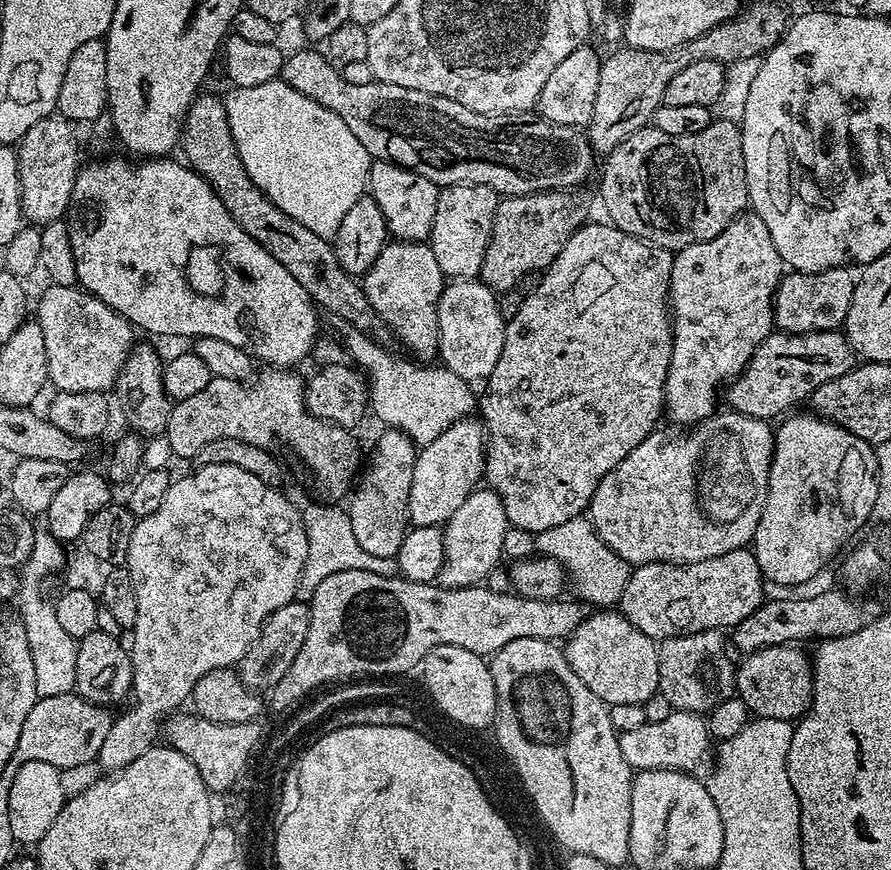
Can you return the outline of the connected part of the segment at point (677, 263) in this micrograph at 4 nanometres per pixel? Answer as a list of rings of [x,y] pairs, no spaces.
[[[748,210],[736,217],[735,220],[722,230],[714,238],[706,242],[691,244],[685,248],[679,249],[673,255],[672,269],[670,270],[670,286],[668,287],[668,306],[672,318],[672,353],[670,354],[670,370],[666,374],[666,386],[664,387],[664,406],[666,416],[673,420],[676,426],[695,426],[704,420],[707,416],[713,415],[717,411],[716,391],[719,390],[720,384],[727,386],[739,376],[740,372],[750,362],[754,350],[762,346],[762,342],[767,336],[772,335],[774,331],[774,321],[772,319],[772,301],[776,299],[776,287],[780,284],[780,277],[785,275],[786,265],[784,259],[774,250],[774,241],[770,238],[770,230],[766,230],[766,222],[758,218],[755,212]]]

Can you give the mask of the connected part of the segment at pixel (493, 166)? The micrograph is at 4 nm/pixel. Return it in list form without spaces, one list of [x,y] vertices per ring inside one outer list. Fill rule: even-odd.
[[[304,48],[301,52],[296,52],[291,56],[291,54],[285,55],[284,57],[284,65],[282,66],[282,70],[280,71],[279,79],[286,81],[290,86],[294,86],[294,90],[298,90],[298,94],[306,94],[308,98],[313,100],[314,102],[318,102],[322,106],[326,106],[333,112],[334,114],[338,114],[338,118],[342,118],[342,122],[346,122],[346,126],[350,126],[350,134],[354,134],[354,138],[358,138],[358,142],[362,142],[362,146],[366,146],[366,150],[369,154],[372,155],[377,160],[391,160],[393,164],[400,164],[404,168],[409,168],[410,170],[414,170],[418,174],[422,174],[422,178],[430,178],[430,182],[434,182],[437,186],[447,186],[450,184],[485,184],[486,186],[490,186],[490,190],[494,190],[501,197],[506,196],[529,196],[532,192],[559,192],[561,190],[576,190],[581,187],[580,183],[583,182],[584,179],[587,178],[588,175],[592,172],[592,167],[595,166],[596,160],[598,164],[598,156],[597,153],[592,150],[592,143],[588,141],[587,135],[579,128],[571,128],[570,126],[558,126],[554,122],[550,122],[549,120],[545,120],[543,118],[535,118],[536,120],[528,120],[532,118],[525,118],[520,114],[482,114],[481,112],[475,112],[474,110],[466,110],[466,106],[461,106],[459,102],[450,102],[450,98],[442,98],[441,96],[435,96],[434,94],[426,94],[422,90],[406,90],[406,86],[390,86],[389,84],[382,84],[379,82],[373,82],[366,86],[360,85],[350,85],[344,81],[344,77],[341,76],[341,73],[338,71],[337,65],[333,64],[331,60],[328,59],[327,55],[323,51],[317,50],[315,52],[312,48]]]

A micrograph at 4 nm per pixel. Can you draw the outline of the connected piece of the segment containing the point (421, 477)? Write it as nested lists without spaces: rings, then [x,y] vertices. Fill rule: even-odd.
[[[465,418],[454,422],[448,430],[442,430],[438,438],[417,451],[408,495],[409,525],[443,526],[450,514],[466,502],[468,495],[484,480],[485,443],[483,423],[476,418]]]

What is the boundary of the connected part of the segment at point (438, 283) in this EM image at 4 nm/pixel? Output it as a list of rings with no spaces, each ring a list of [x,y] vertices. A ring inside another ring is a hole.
[[[393,239],[384,245],[382,254],[362,277],[364,293],[380,315],[385,329],[392,332],[413,352],[420,362],[437,359],[438,346],[438,298],[446,283],[444,271],[434,259],[431,243],[419,240]]]

